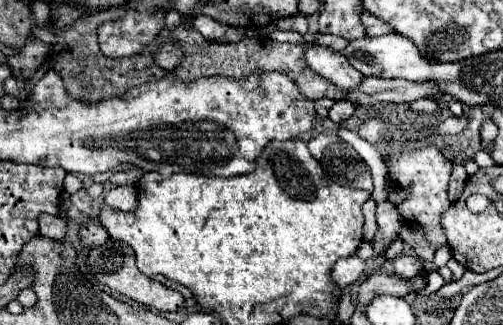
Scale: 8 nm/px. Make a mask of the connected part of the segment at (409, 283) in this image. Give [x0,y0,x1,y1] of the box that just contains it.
[356,273,426,305]

